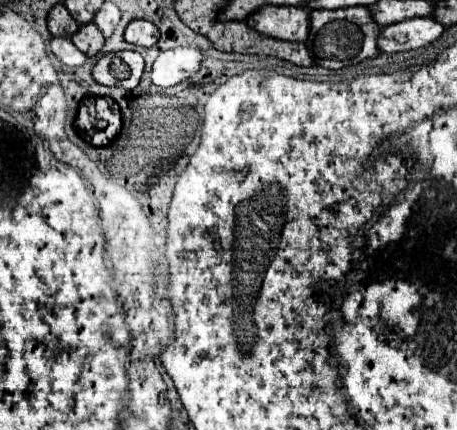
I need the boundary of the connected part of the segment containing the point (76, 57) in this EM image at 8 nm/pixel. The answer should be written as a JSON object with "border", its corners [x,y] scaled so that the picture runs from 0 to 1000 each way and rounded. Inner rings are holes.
{"border":[[[116,86],[112,91],[112,119],[120,123],[120,133],[147,151],[147,156],[177,156],[190,147],[186,123],[177,123],[155,91],[138,91],[138,86]]]}

